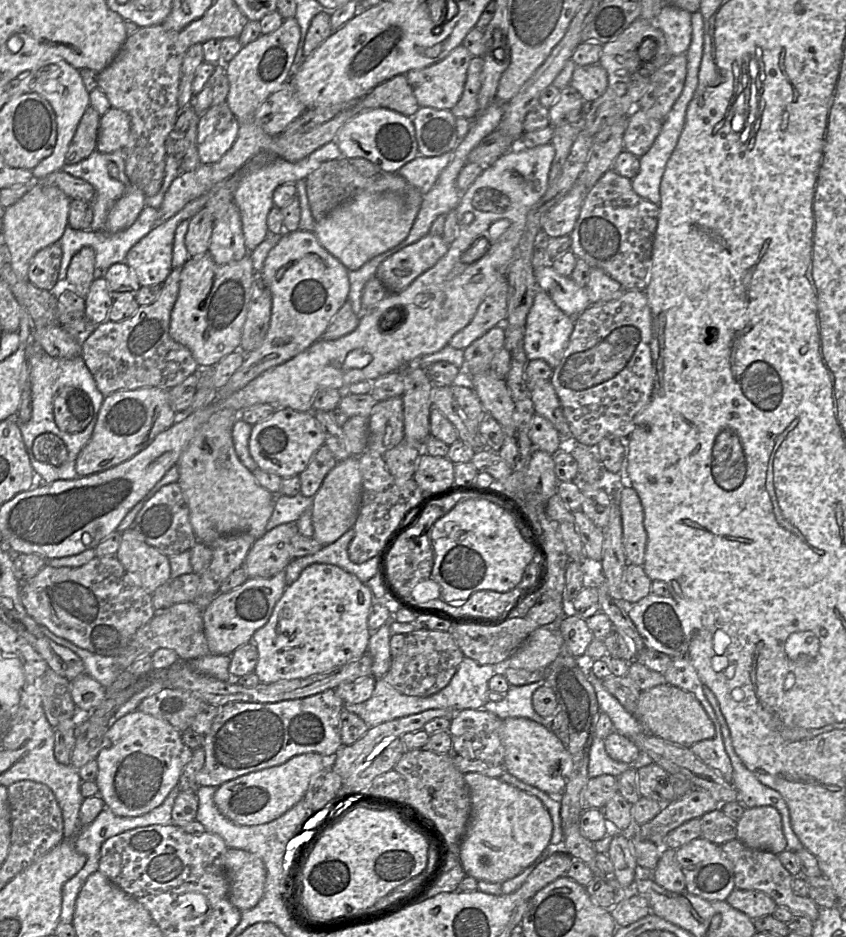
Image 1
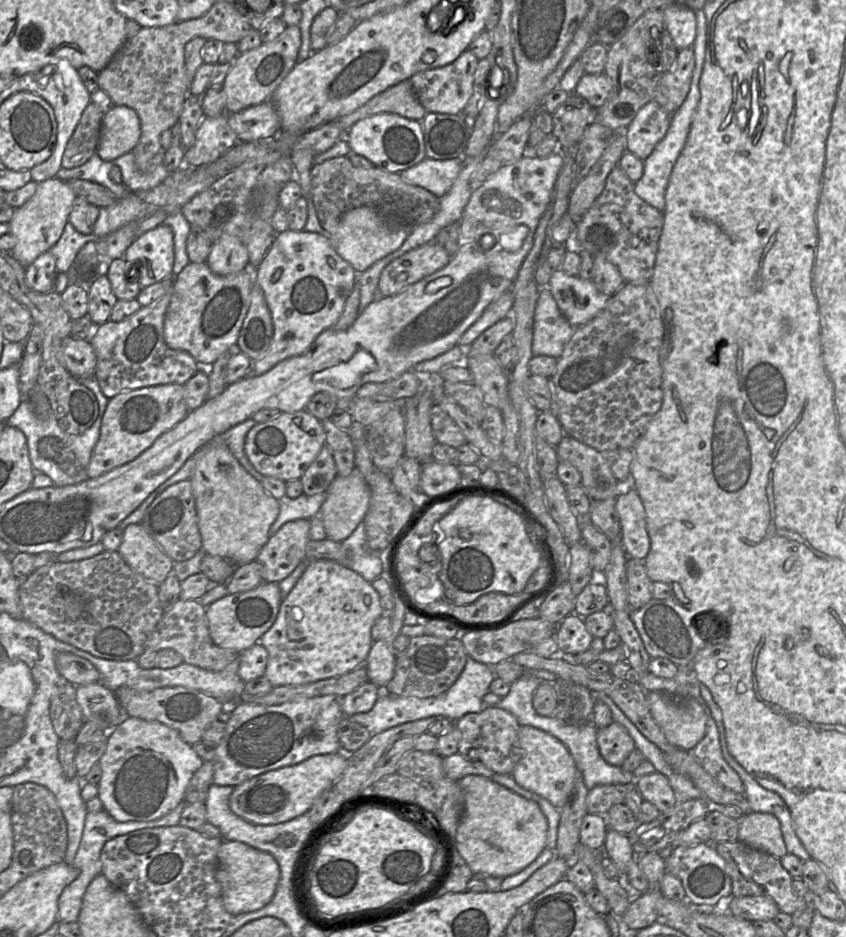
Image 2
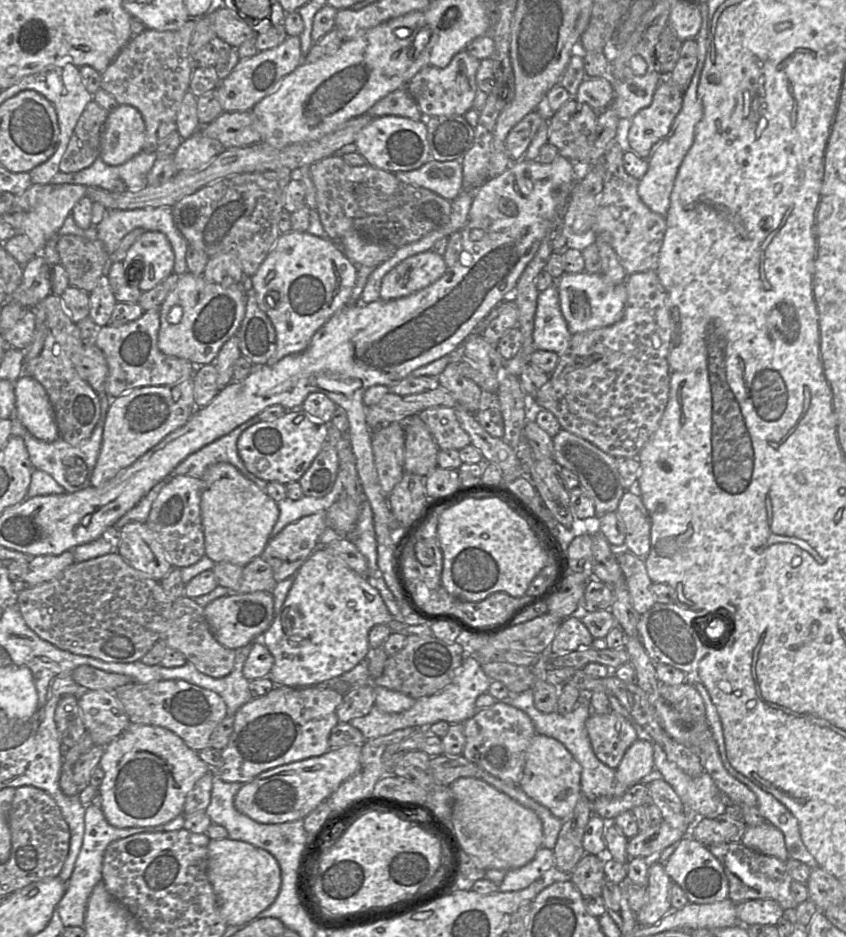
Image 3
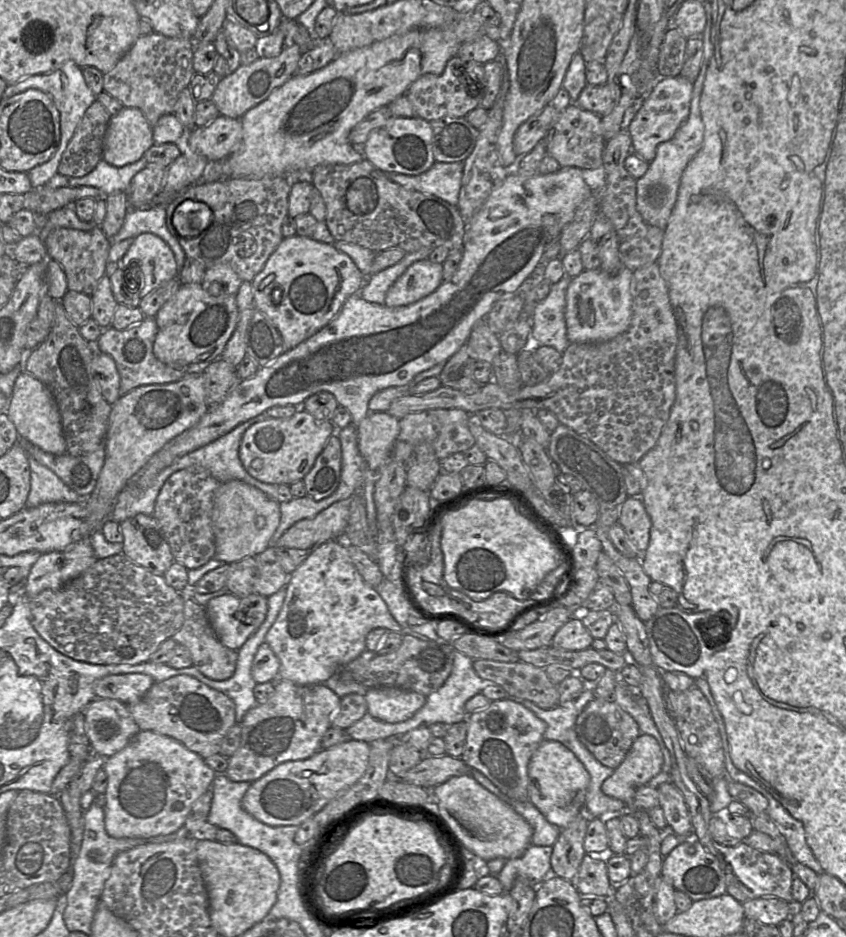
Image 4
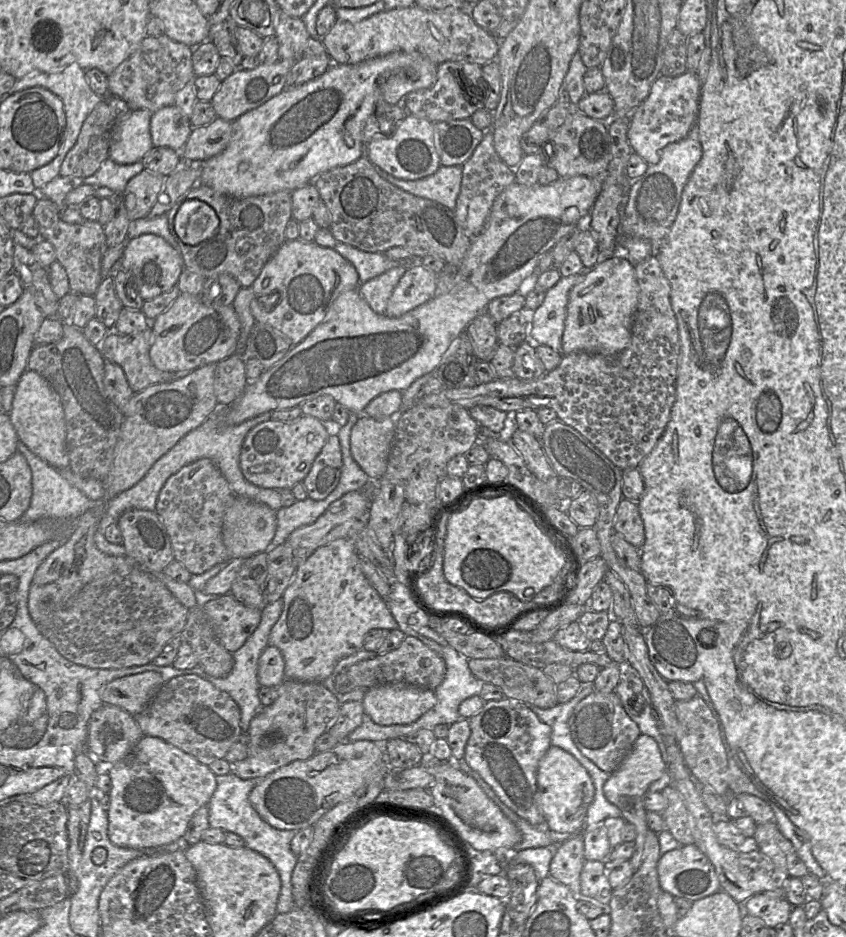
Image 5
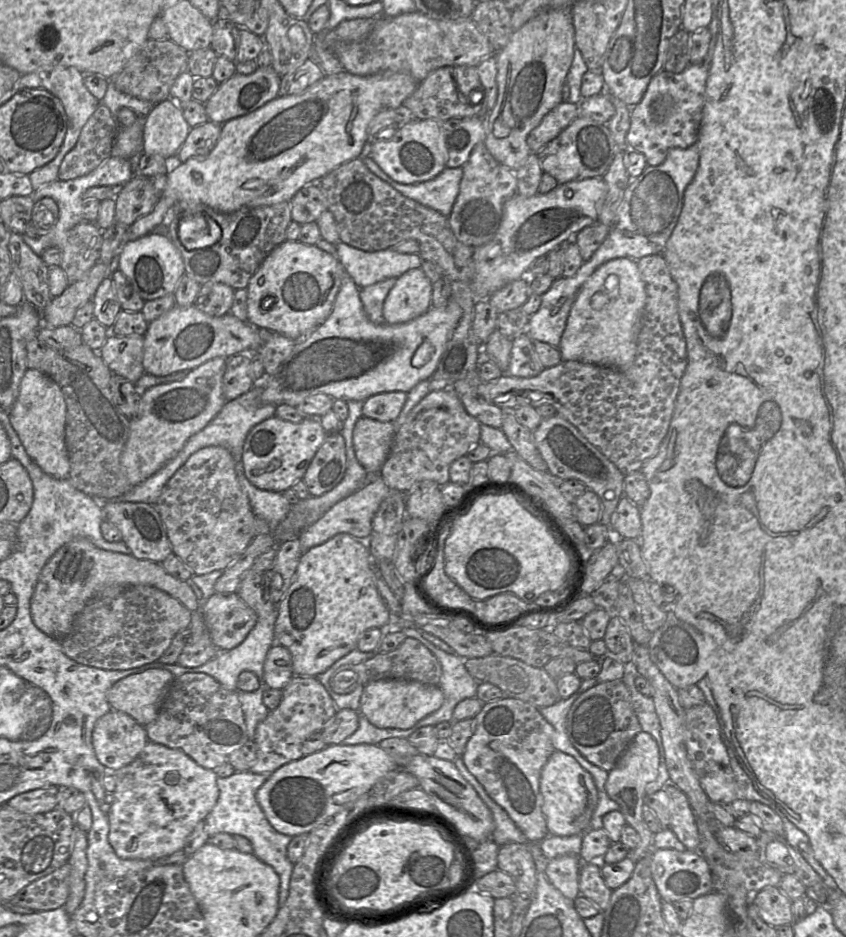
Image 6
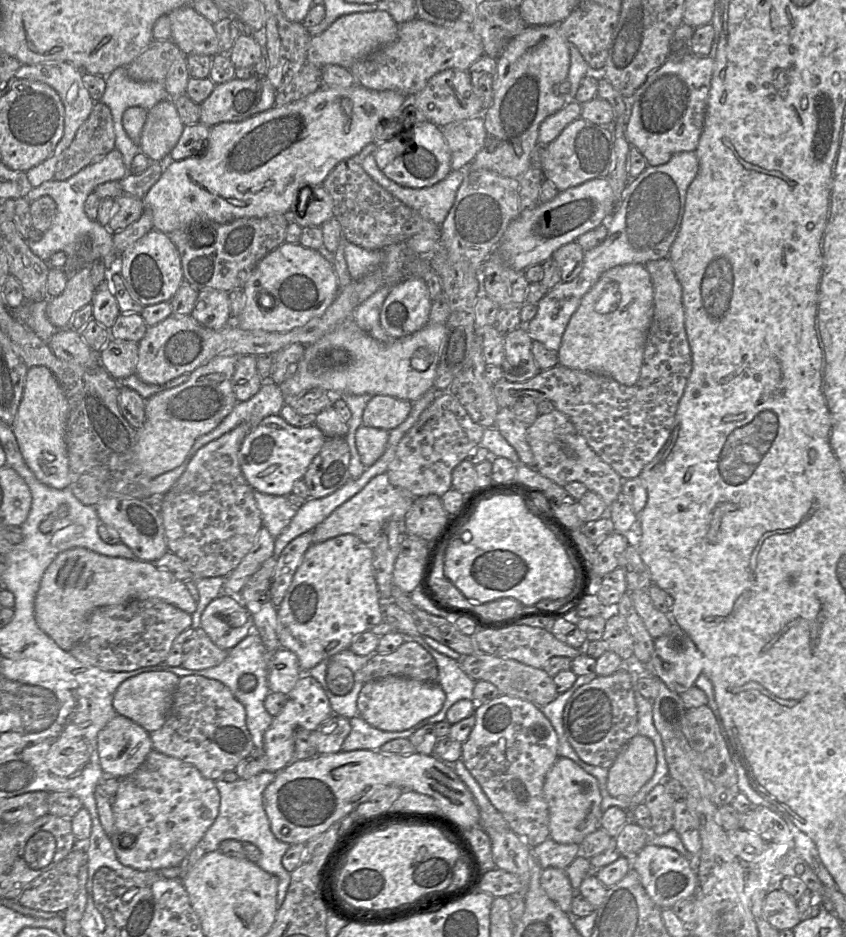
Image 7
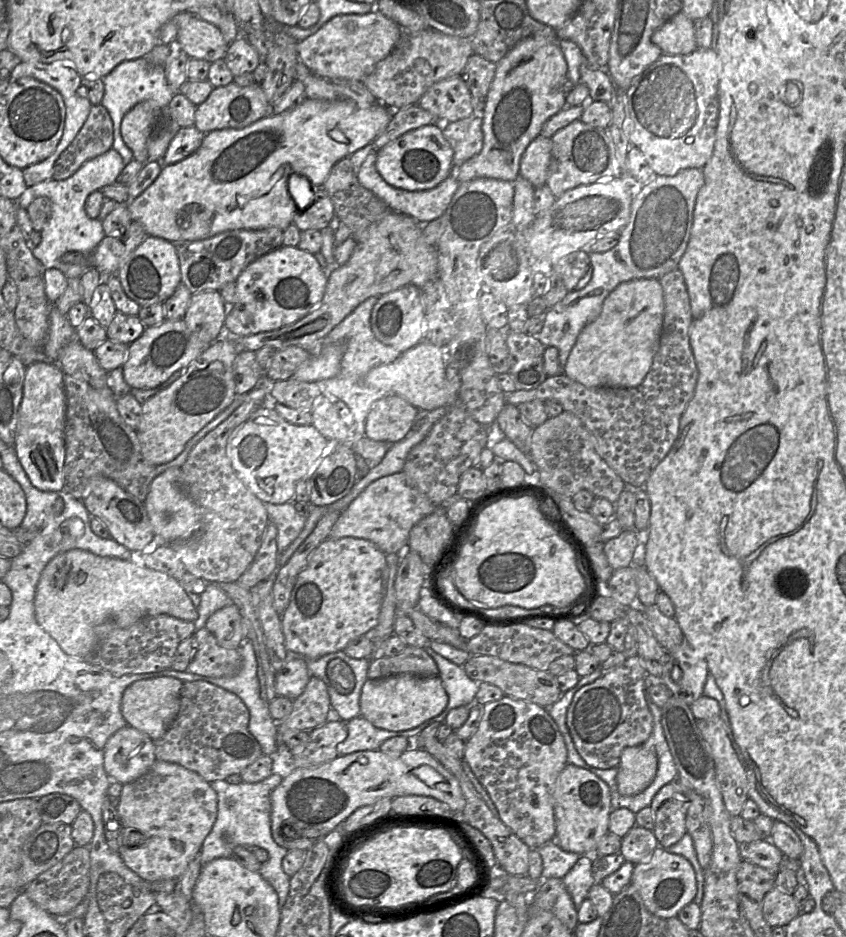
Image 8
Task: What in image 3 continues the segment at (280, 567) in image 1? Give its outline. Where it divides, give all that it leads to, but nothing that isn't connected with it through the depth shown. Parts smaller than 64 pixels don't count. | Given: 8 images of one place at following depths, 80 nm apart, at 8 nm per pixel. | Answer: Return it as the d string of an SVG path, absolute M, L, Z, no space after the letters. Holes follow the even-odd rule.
M323 510L286 525L274 538L269 539L260 556L271 566L277 582L296 574L301 565L318 547L318 538L326 527L327 514Z

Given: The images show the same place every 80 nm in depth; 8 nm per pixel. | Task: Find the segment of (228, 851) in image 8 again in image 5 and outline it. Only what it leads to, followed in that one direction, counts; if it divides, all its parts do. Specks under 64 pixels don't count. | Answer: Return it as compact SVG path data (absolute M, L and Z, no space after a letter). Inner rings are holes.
M233 773L216 776L217 787L208 803L209 825L239 835L245 842L245 847L266 857L276 868L281 880L281 889L277 902L277 913L287 913L294 905L291 877L297 862L297 856L292 852L290 843L297 831L279 830L269 825L252 807L249 795L252 789L262 779L241 779Z

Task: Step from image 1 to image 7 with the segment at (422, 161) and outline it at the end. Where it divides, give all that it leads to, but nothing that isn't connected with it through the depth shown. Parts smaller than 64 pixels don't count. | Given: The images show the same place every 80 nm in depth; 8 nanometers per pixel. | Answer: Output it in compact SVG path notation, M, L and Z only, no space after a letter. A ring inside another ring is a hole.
M374 152L361 162L364 171L380 186L424 218L442 225L456 199L463 181L463 170L452 170L444 179L423 188L401 186L386 177L378 168Z

